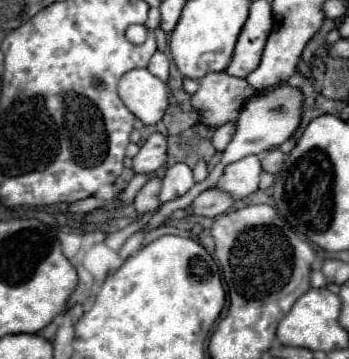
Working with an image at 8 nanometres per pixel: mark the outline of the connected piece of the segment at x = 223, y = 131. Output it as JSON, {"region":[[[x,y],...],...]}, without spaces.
{"region":[[[229,123],[229,125],[221,127],[221,129],[217,129],[217,131],[213,133],[213,139],[211,139],[215,151],[223,151],[223,149],[227,147],[227,143],[231,141],[233,133],[235,133],[235,125],[233,125],[233,123]]]}

